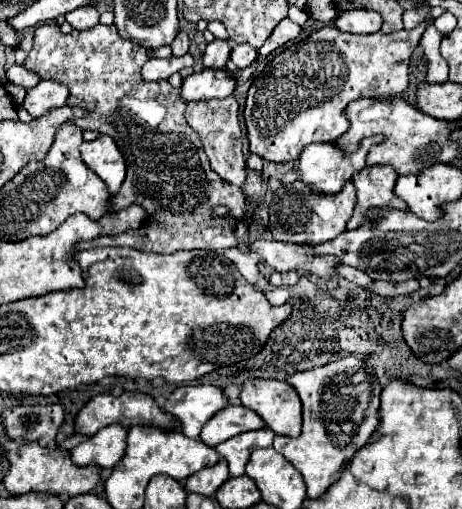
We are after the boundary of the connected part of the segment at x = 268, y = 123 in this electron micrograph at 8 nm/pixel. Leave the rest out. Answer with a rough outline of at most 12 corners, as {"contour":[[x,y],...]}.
{"contour":[[427,22],[325,26],[271,56],[245,104],[249,150],[335,142],[357,98],[399,96]]}

